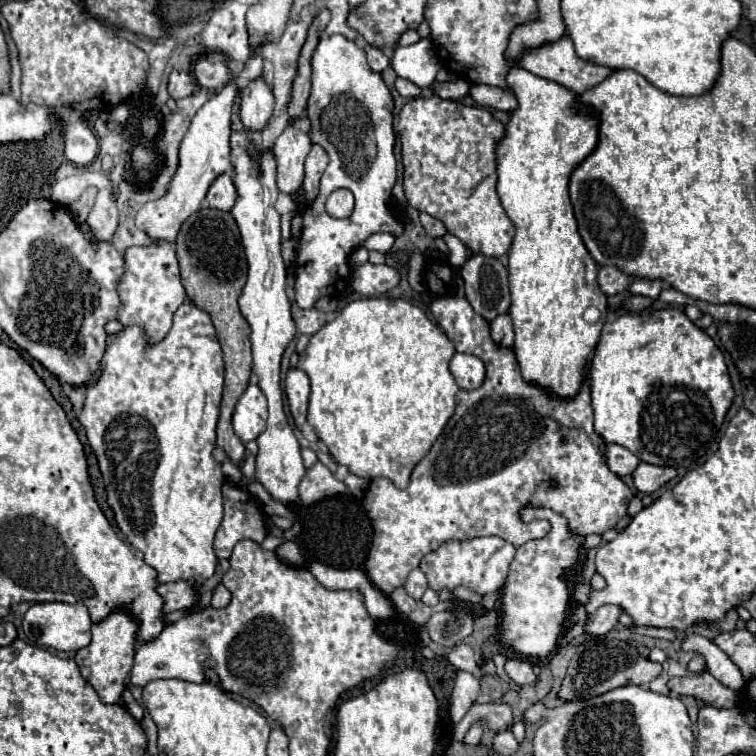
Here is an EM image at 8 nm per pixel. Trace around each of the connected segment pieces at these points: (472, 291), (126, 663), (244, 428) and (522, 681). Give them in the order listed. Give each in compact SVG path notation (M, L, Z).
M473 255L461 267L461 277L465 281L465 299L473 305L473 311L485 321L493 321L497 313L509 311L509 283L507 269L499 259Z
M117 609L99 623L93 623L91 627L91 643L77 651L75 663L81 671L81 675L93 685L93 689L99 693L103 703L117 703L121 701L121 691L125 687L125 679L133 667L133 655L137 645L137 633L139 633L139 621L125 609Z
M249 385L239 397L233 413L233 429L237 437L247 443L257 439L265 429L267 421L267 399L257 385Z
M509 659L505 663L505 673L517 685L535 685L539 679L533 671L533 665L529 661L523 661L523 659Z

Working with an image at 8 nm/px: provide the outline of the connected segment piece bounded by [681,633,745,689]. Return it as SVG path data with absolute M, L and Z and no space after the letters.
M687 633L681 641L681 649L701 653L707 661L709 673L715 679L719 679L725 687L729 687L729 689L741 689L743 687L745 681L743 681L739 667L717 645L713 645L711 639L695 635L695 633Z

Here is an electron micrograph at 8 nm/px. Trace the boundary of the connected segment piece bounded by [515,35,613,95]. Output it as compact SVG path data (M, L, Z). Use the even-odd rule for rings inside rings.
M563 35L561 39L553 41L553 43L545 43L541 47L533 47L533 49L525 49L525 55L521 57L519 63L515 63L517 67L525 67L529 73L545 77L549 81L555 81L559 85L563 85L565 89L573 91L573 93L583 93L595 85L599 85L613 69L609 67L601 67L601 65L593 65L587 61L581 61L575 51L573 51L573 41L569 39L569 35Z

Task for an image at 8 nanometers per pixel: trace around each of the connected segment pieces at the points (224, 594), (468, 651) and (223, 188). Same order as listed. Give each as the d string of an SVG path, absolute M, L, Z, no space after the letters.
M217 585L217 587L215 587L215 591L213 591L211 607L221 609L221 607L225 607L225 605L229 603L229 599L231 599L231 593L229 593L229 591L227 591L223 585Z
M455 645L453 653L447 655L449 663L455 665L457 669L463 669L467 673L471 673L473 677L477 679L483 679L483 671L479 669L477 661L475 661L475 655L473 655L473 649L469 645Z
M225 173L219 175L207 191L207 201L209 201L209 207L213 207L213 209L229 211L235 205L235 199L237 199L237 193L233 187L233 181Z

